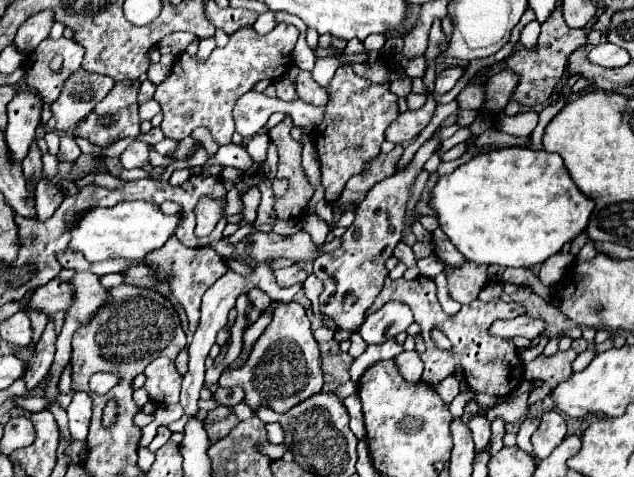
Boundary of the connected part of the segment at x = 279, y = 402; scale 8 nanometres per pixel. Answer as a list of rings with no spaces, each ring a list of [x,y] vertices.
[[[273,303],[275,313],[271,325],[253,345],[247,361],[235,369],[225,369],[219,387],[243,387],[249,407],[267,405],[275,413],[287,413],[291,407],[319,393],[323,387],[319,343],[313,337],[309,317],[299,303]]]

